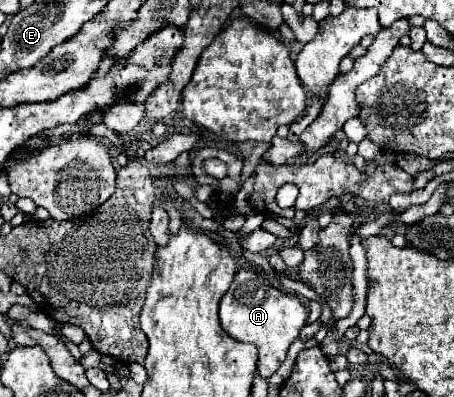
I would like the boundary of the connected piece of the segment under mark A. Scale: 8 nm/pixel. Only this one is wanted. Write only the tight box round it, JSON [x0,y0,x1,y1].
[219,269,307,379]

